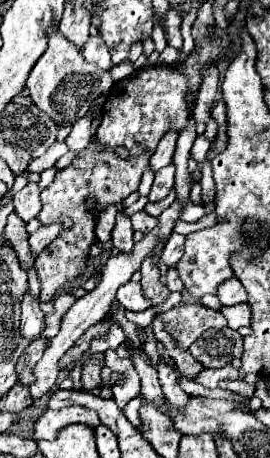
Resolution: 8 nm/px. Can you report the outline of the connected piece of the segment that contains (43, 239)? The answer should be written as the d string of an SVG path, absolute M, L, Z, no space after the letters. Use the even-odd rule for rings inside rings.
M50 225L50 227L40 227L36 233L30 235L30 249L34 255L38 255L56 235L58 235L60 227L58 225Z

